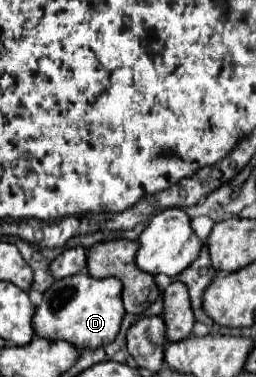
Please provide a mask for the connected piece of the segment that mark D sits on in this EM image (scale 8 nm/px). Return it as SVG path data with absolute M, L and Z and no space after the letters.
M87 271L57 279L47 291L33 315L33 327L35 335L45 339L63 339L79 349L89 347L101 347L111 343L117 333L119 325L123 321L125 309L123 309L123 283L115 277L107 279L95 279Z

